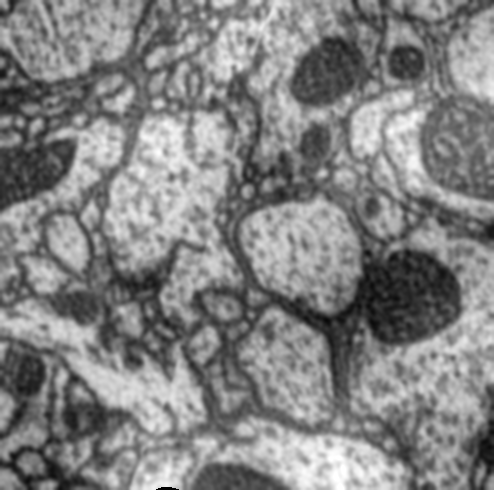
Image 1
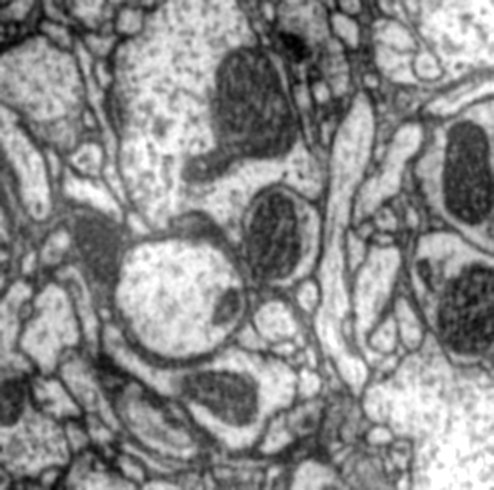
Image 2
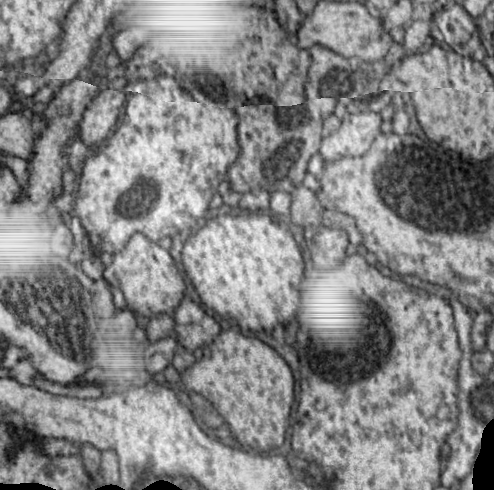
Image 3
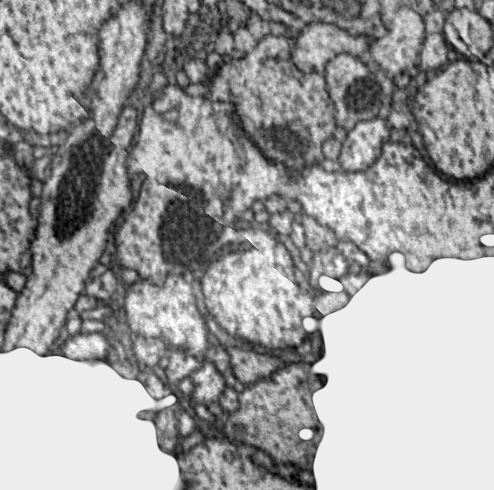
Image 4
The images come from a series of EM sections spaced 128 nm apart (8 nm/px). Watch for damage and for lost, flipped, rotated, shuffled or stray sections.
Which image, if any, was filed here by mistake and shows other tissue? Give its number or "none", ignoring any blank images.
2

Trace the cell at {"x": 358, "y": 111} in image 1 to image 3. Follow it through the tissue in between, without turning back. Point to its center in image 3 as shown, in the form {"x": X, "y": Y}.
{"x": 357, "y": 135}

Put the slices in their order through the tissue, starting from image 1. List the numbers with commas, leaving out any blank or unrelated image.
1, 3, 4

